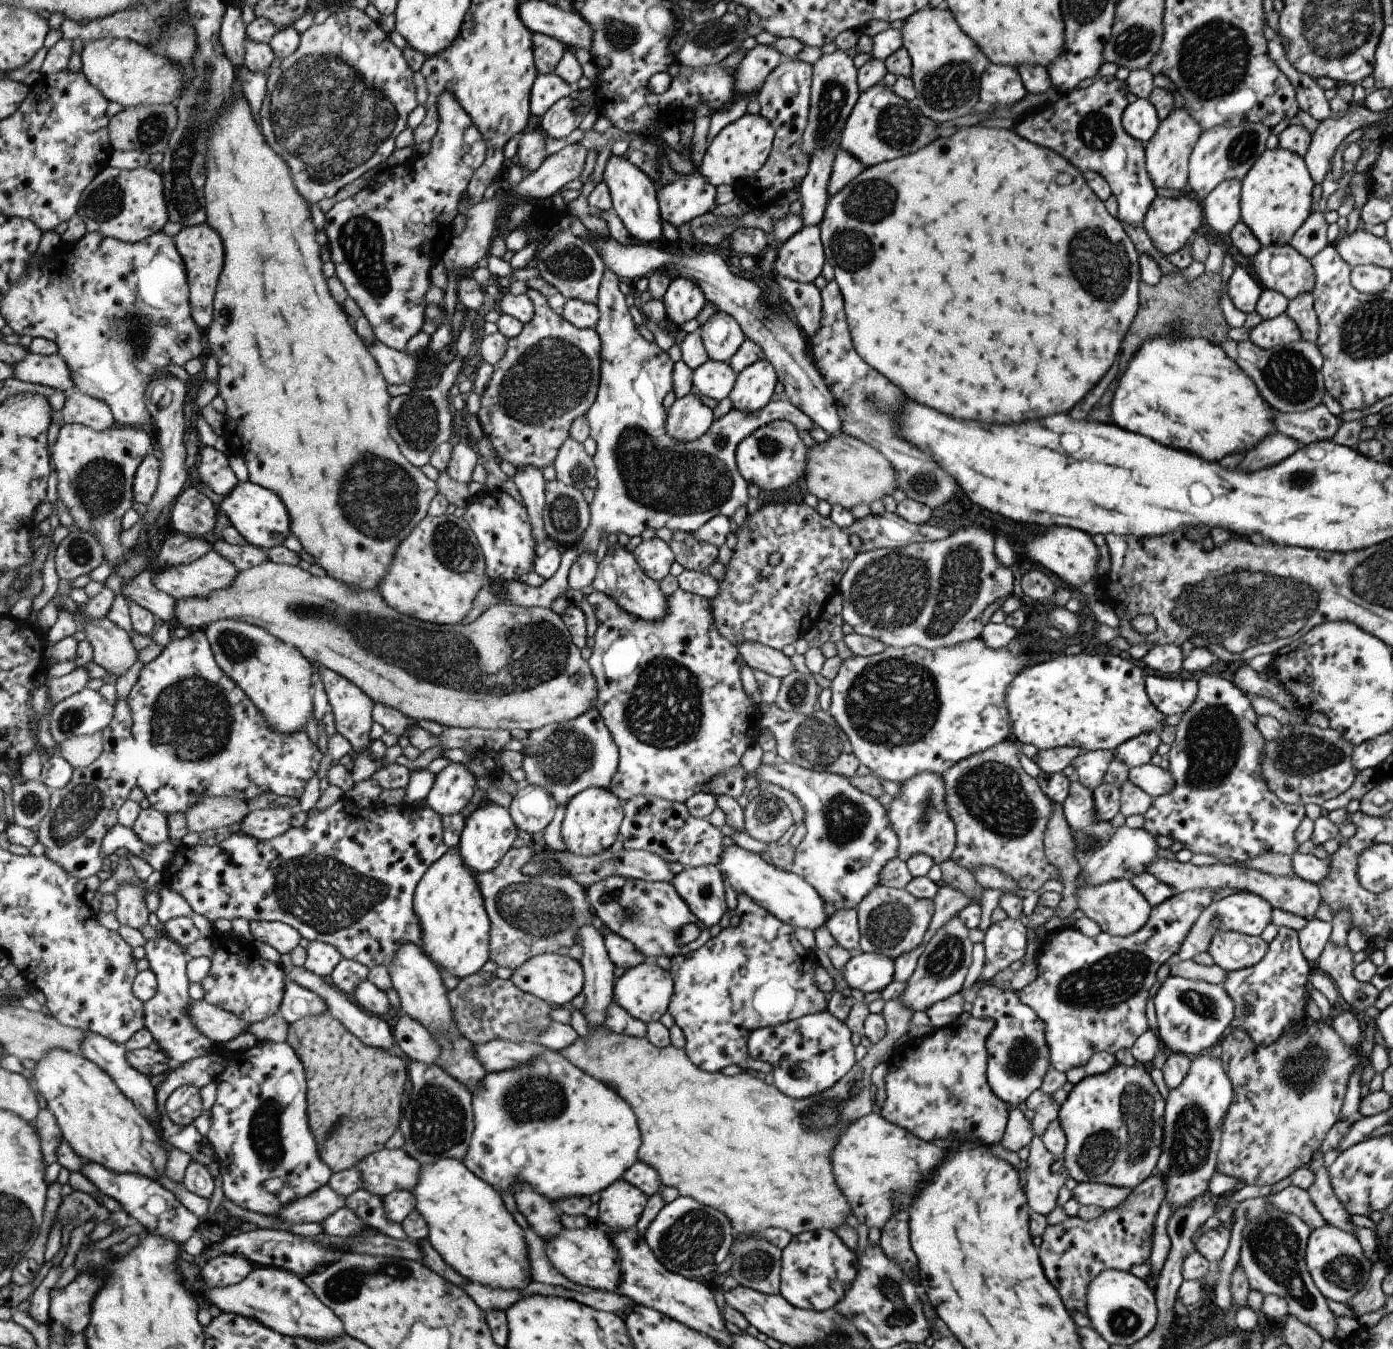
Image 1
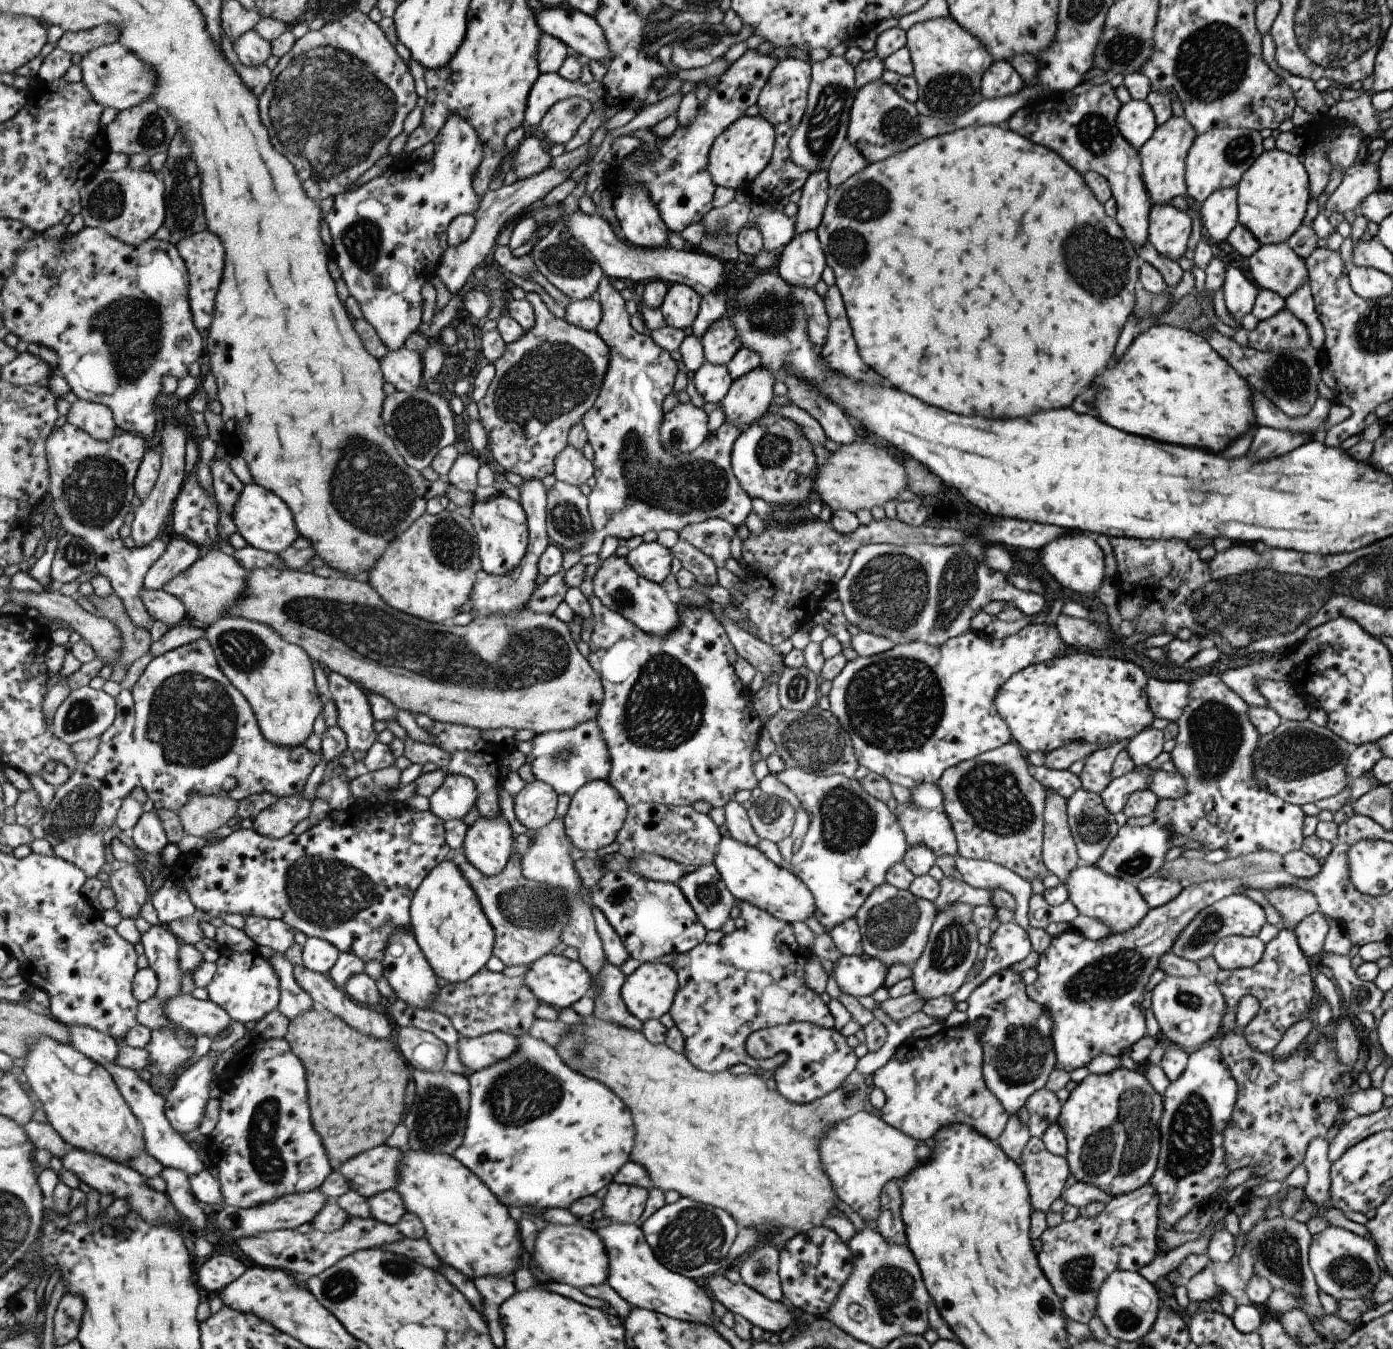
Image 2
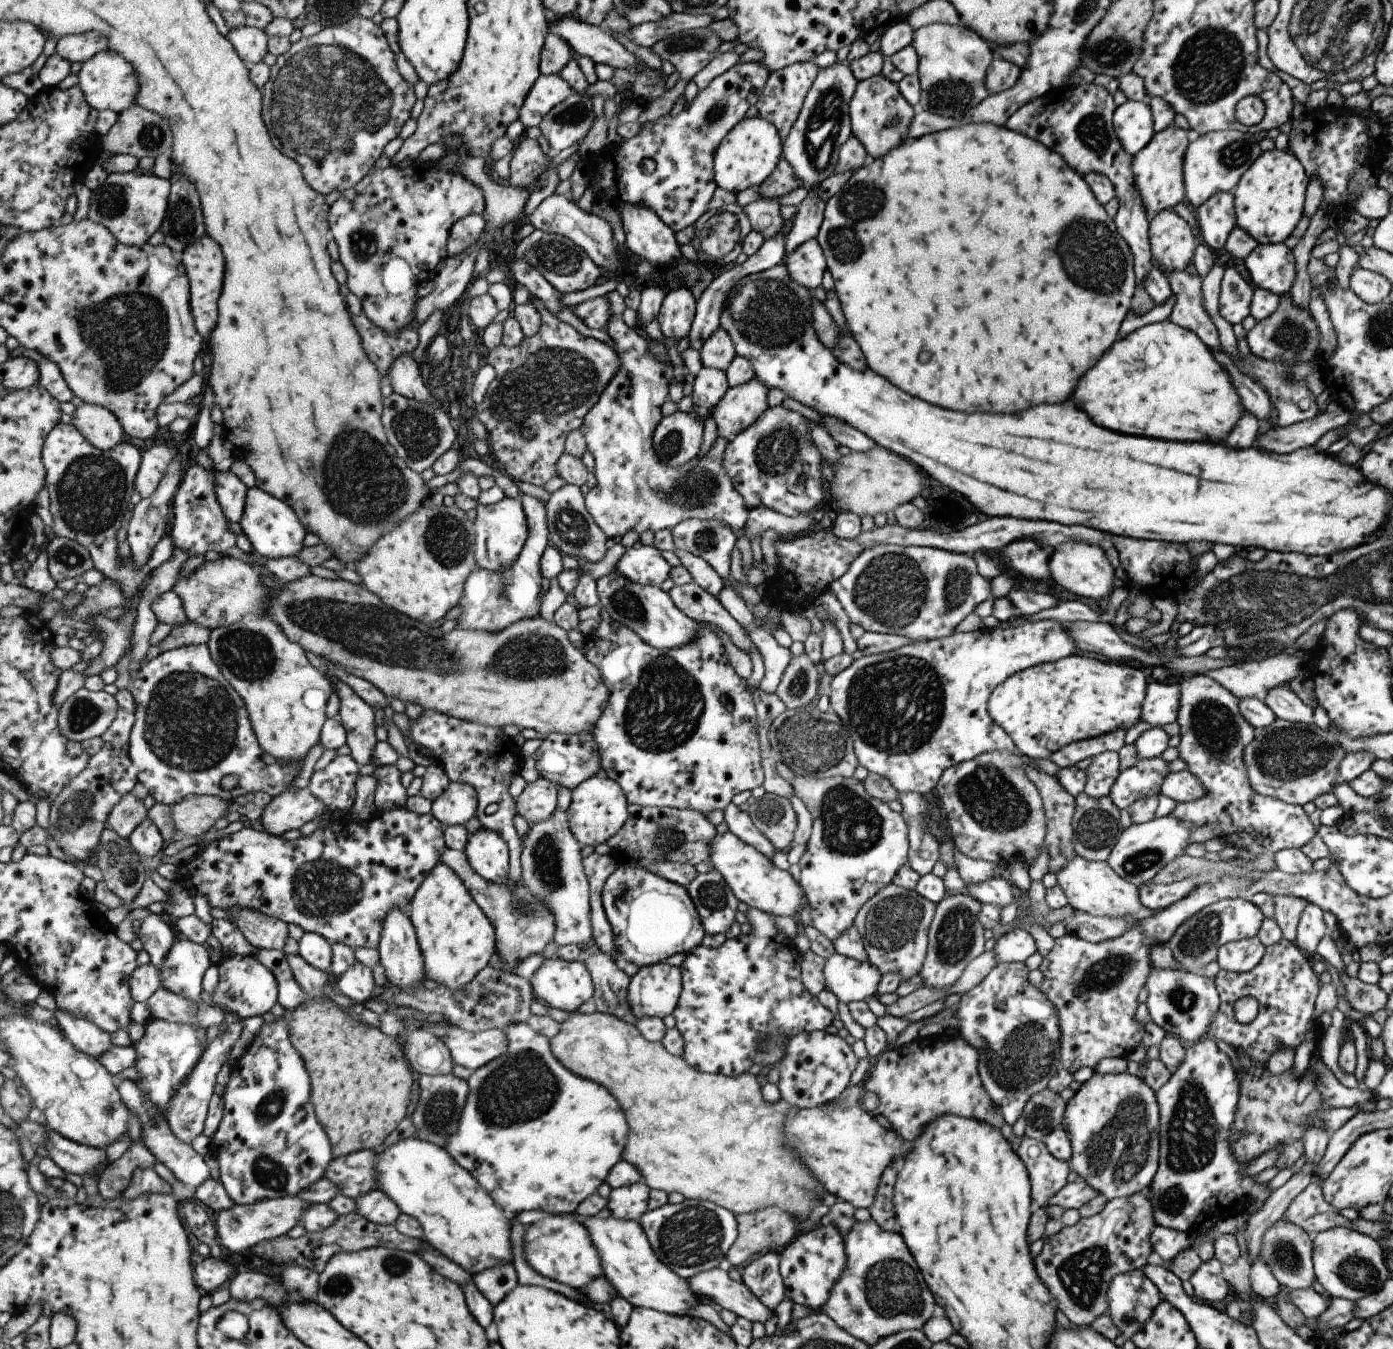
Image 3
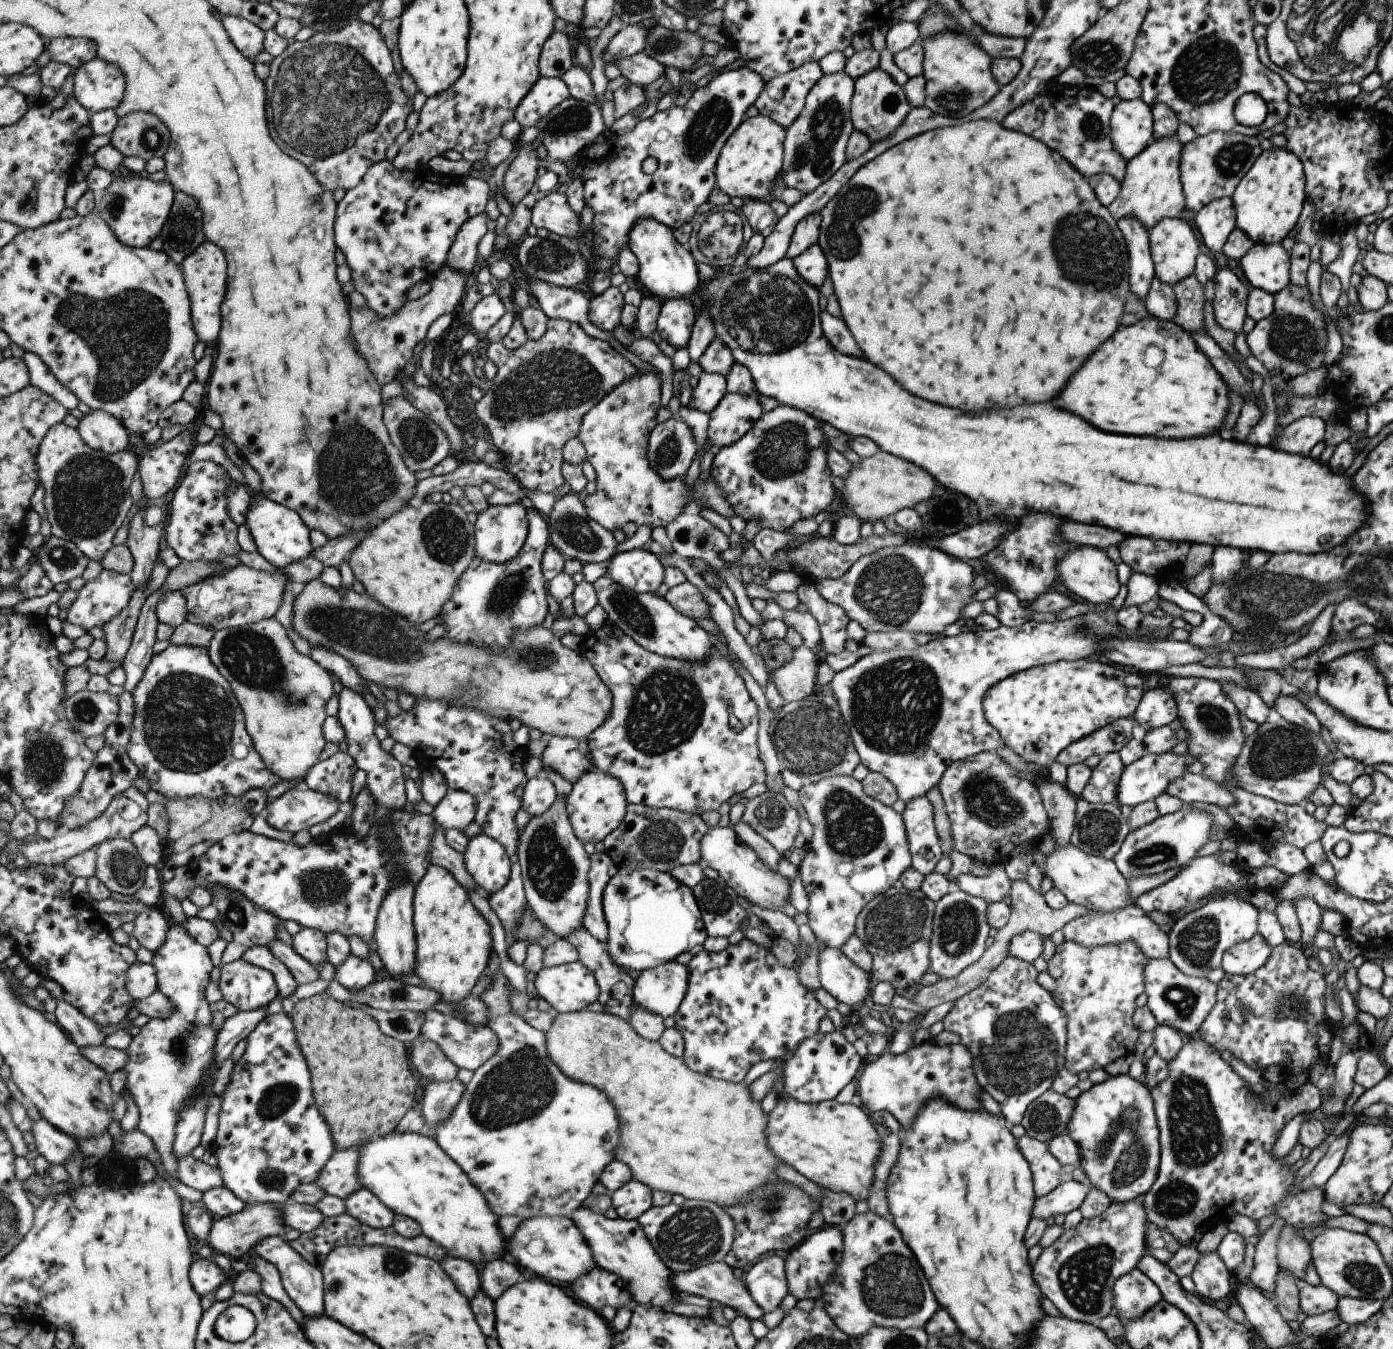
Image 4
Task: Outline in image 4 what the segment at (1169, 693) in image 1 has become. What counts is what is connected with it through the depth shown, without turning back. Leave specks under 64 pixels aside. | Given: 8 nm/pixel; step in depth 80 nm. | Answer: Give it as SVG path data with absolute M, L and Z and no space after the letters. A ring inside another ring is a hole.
M1152 680L1141 696L1132 718L1145 732L1149 732L1173 722L1176 715L1176 706L1171 694Z

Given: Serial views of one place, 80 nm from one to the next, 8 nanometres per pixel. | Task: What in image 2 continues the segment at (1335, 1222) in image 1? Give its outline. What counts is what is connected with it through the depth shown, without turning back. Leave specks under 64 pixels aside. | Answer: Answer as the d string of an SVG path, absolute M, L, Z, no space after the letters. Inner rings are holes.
M1324 1137L1313 1138L1307 1145L1304 1161L1307 1173L1307 1182L1303 1186L1305 1198L1317 1207L1330 1209L1332 1206L1330 1201L1330 1180L1328 1170L1330 1162L1326 1157L1328 1153L1328 1143Z

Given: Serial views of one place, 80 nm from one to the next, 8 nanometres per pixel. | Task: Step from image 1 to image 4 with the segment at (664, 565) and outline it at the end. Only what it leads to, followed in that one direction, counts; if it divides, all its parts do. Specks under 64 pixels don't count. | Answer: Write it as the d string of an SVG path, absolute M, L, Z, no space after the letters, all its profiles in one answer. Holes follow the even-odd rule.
M641 548L614 554L607 562L609 578L637 594L654 593L663 581L663 568L657 555Z

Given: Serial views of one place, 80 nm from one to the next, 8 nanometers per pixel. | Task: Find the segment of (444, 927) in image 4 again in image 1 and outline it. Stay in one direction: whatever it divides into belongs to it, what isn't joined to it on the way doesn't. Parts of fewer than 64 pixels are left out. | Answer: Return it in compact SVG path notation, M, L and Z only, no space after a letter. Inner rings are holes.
M459 848L449 849L429 867L416 890L414 907L424 932L424 950L445 969L445 975L461 980L483 968L491 958L492 920L481 892L477 872L468 866Z

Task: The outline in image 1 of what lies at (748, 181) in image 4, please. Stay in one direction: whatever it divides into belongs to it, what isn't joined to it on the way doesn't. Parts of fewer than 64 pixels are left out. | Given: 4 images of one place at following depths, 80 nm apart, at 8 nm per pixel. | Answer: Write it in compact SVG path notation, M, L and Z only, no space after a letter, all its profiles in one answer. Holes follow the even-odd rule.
M744 113L736 120L721 128L706 147L699 164L700 173L714 187L733 182L757 172L767 160L774 137L773 127L759 113Z

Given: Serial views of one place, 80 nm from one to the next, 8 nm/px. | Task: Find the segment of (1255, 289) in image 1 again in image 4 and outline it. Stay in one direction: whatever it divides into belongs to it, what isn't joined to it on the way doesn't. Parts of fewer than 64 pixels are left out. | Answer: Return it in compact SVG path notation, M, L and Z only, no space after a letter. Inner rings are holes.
M1218 269L1212 282L1211 306L1215 322L1223 330L1230 330L1234 334L1241 333L1243 322L1247 317L1245 314L1247 288L1229 269Z

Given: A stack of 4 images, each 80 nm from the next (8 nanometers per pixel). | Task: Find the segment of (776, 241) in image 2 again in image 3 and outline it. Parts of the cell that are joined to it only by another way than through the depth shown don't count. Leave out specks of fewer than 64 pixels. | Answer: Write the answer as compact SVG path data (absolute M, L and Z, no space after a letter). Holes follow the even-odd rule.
M760 197L745 205L742 210L750 222L750 228L761 234L766 241L784 227L784 219L781 218L779 207L775 199Z

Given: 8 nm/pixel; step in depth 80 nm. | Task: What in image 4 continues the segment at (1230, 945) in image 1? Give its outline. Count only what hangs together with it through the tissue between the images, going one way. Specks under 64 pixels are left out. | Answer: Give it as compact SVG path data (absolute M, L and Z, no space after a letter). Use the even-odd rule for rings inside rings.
M1256 933L1251 939L1235 944L1221 956L1221 969L1224 975L1245 976L1260 968L1269 960L1273 947Z

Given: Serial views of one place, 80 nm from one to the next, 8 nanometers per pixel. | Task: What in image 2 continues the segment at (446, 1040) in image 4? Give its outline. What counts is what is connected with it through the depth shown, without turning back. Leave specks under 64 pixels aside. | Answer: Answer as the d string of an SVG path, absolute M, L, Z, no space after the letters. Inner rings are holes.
M497 1031L474 1039L459 1036L457 1045L462 1064L473 1071L480 1071L518 1053L521 1041L515 1035Z

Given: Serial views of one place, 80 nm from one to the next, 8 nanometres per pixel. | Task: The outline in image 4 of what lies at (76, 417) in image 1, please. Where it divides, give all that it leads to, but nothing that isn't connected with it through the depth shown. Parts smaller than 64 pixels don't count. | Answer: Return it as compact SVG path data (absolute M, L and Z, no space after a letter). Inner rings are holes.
M92 410L89 414L84 414L77 429L88 446L105 452L106 455L125 452L131 448L131 436L125 424L103 410Z

